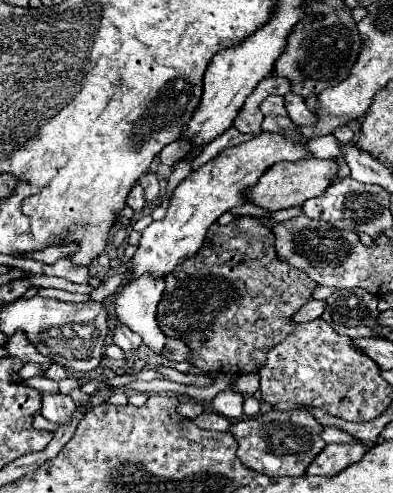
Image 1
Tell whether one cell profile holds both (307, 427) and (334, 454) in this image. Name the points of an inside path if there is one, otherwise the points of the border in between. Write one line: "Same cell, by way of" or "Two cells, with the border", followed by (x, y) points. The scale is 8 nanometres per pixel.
Two cells, with the border (306, 474), (306, 471), (308, 470), (308, 467), (312, 464), (312, 461), (316, 459), (316, 457), (326, 448), (327, 444)

